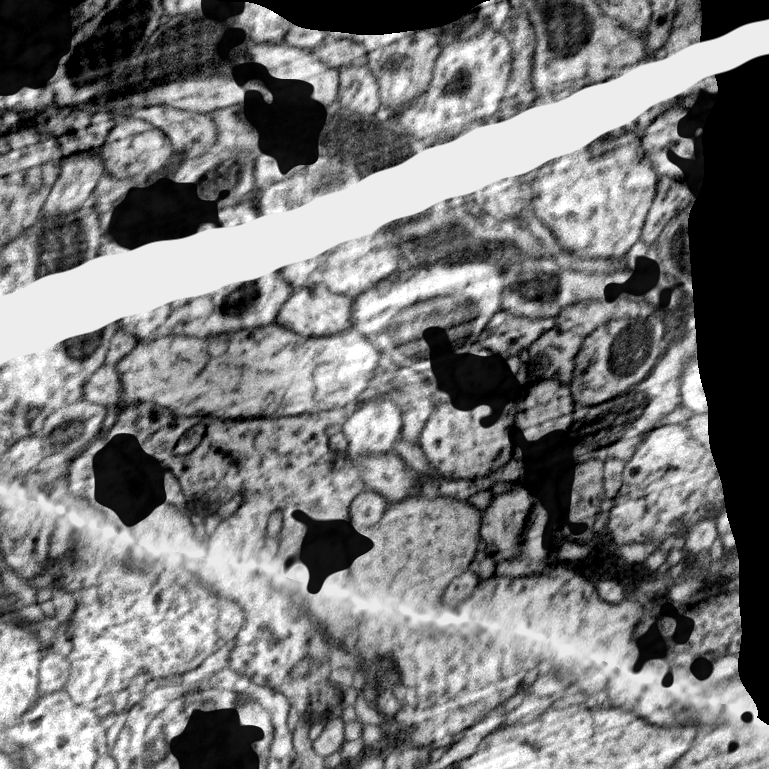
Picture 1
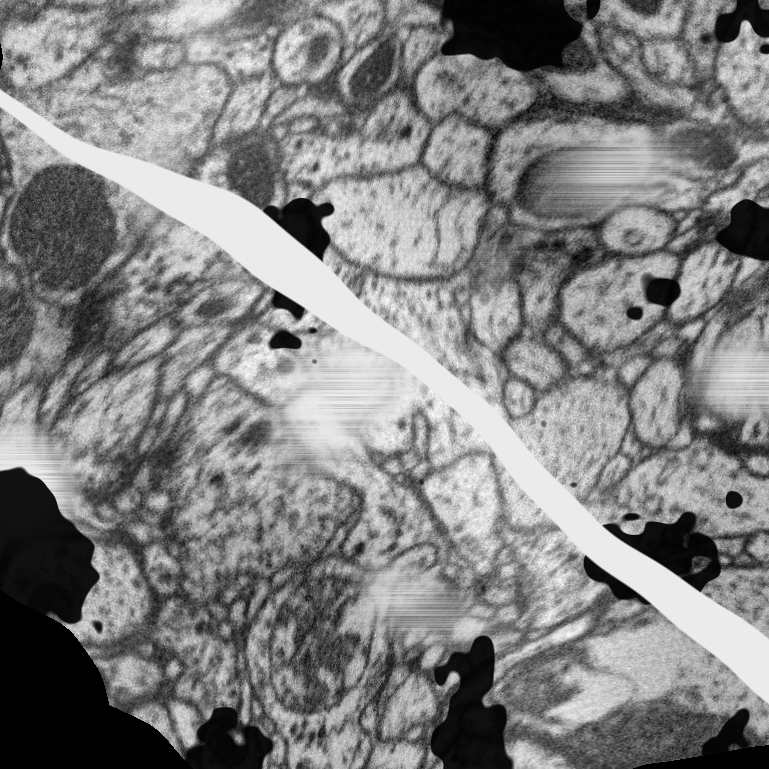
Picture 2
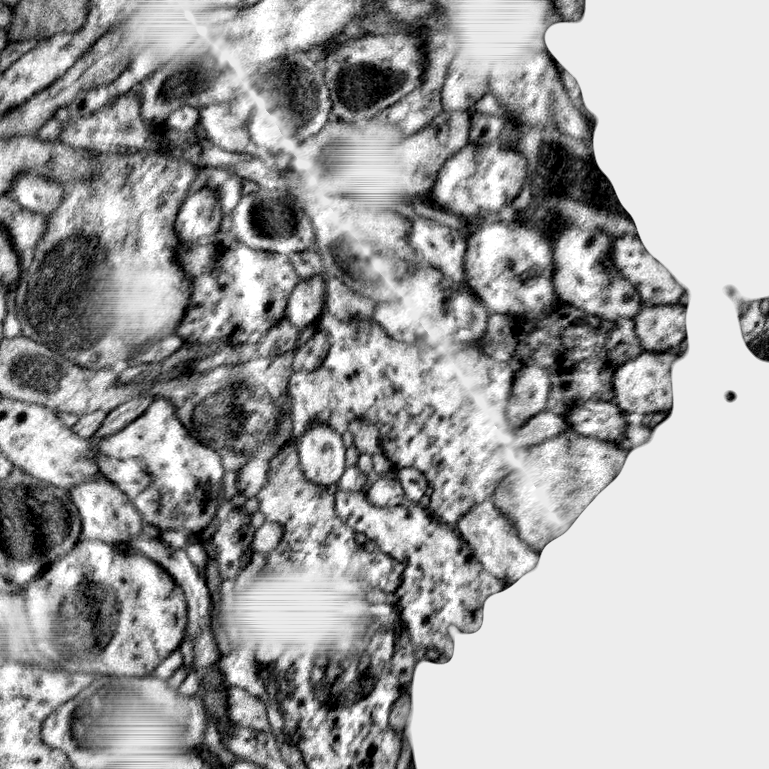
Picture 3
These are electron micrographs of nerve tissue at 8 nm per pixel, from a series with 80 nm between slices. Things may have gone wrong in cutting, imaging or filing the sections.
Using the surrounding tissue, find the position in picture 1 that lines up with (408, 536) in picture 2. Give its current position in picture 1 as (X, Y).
(293, 642)

